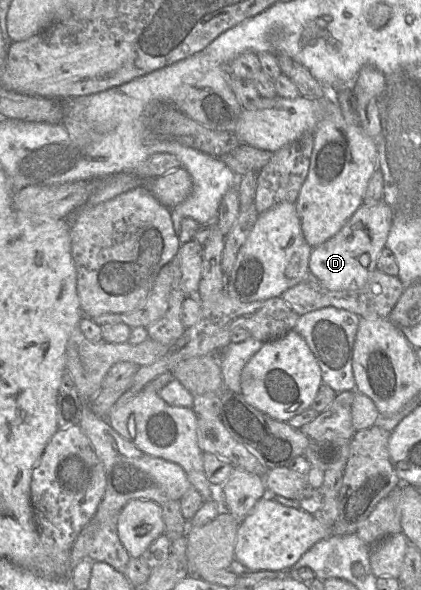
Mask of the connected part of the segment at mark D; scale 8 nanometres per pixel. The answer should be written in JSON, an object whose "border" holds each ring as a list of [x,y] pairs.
{"border":[[[383,201],[361,207],[329,240],[312,248],[309,272],[330,290],[354,290],[362,287],[370,274],[377,269],[377,261],[386,246],[392,225],[392,212]]]}

